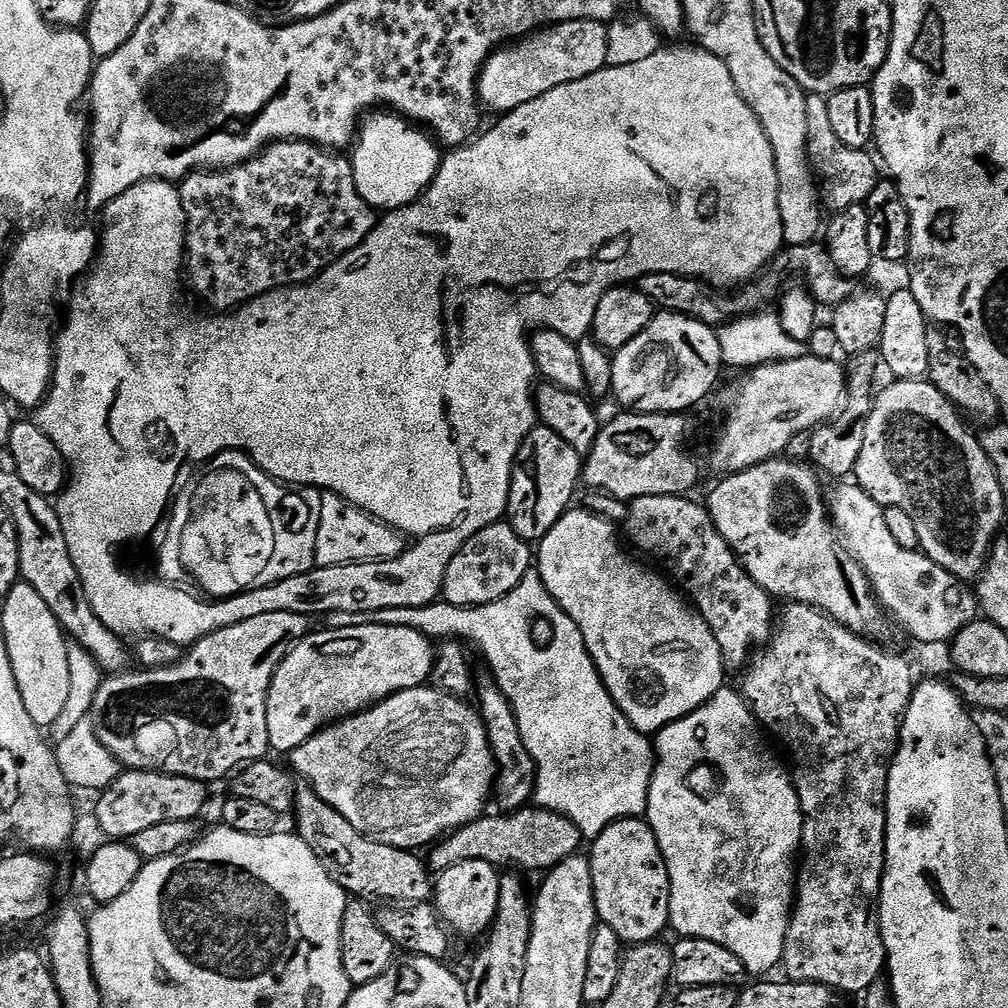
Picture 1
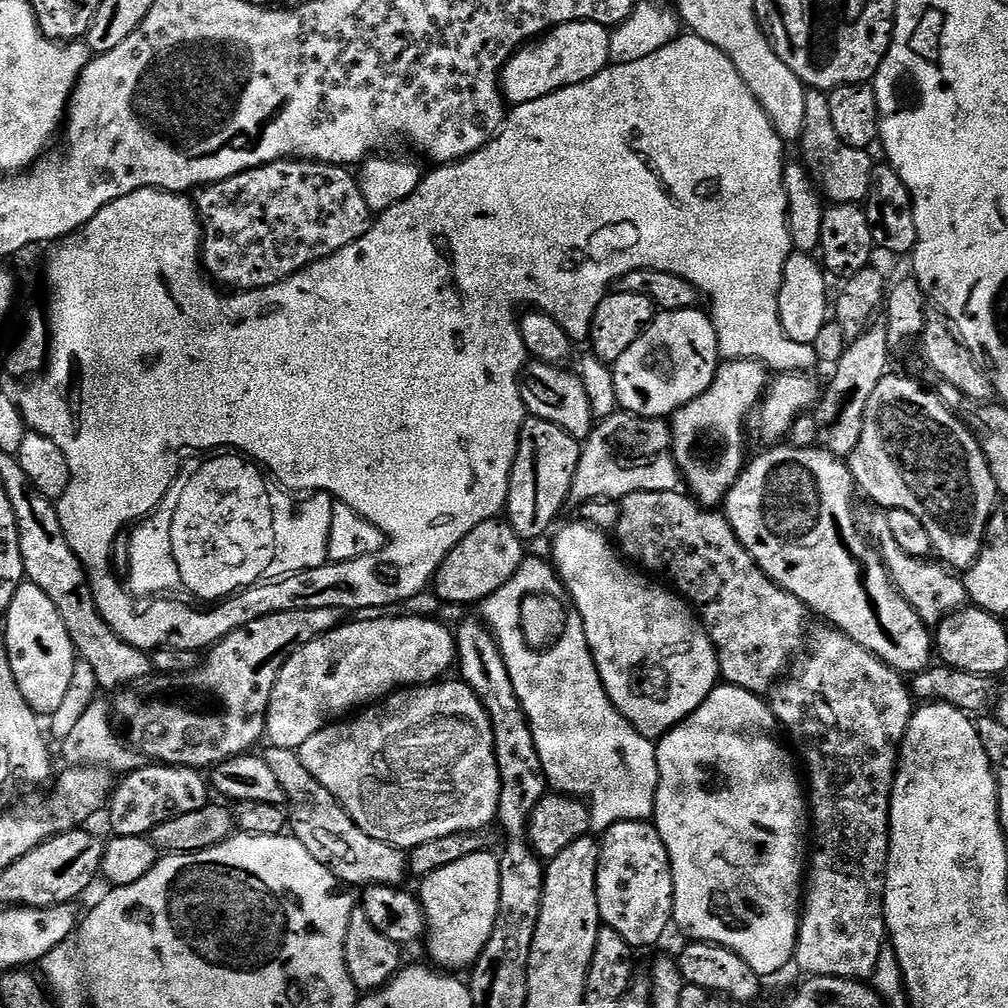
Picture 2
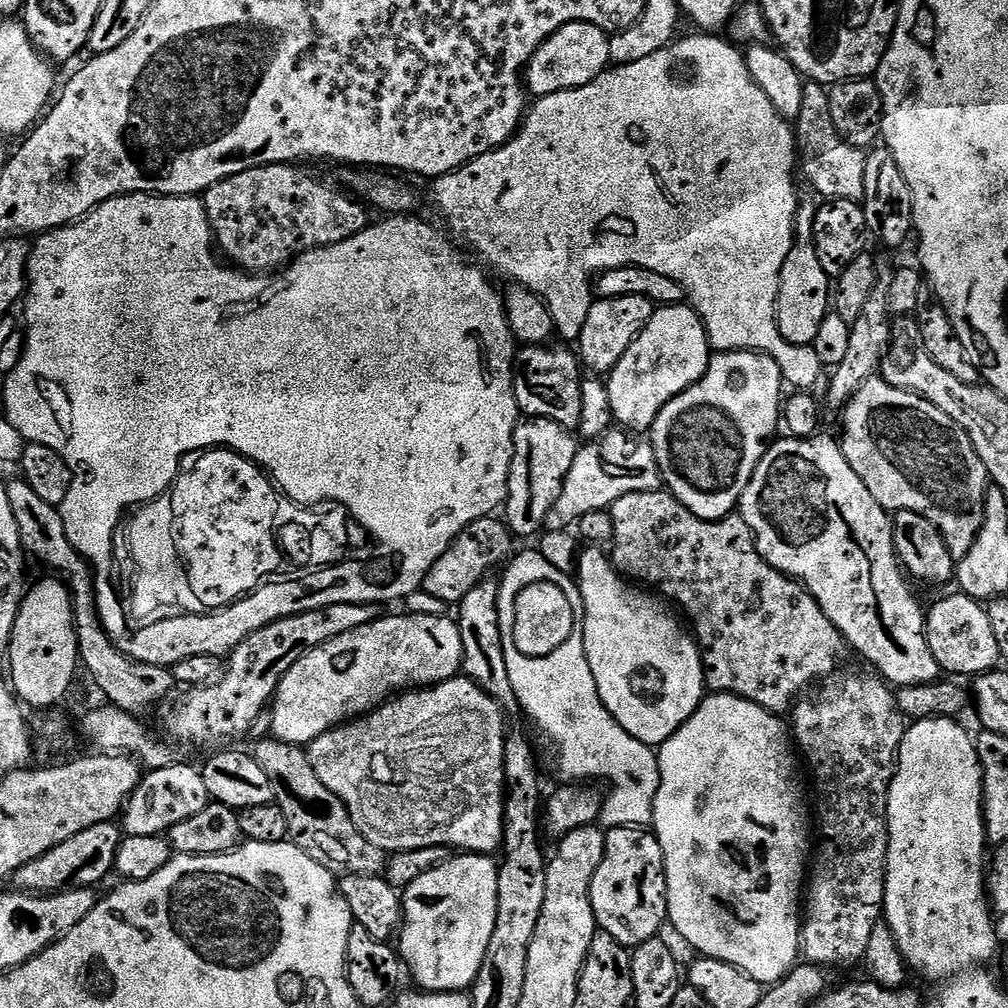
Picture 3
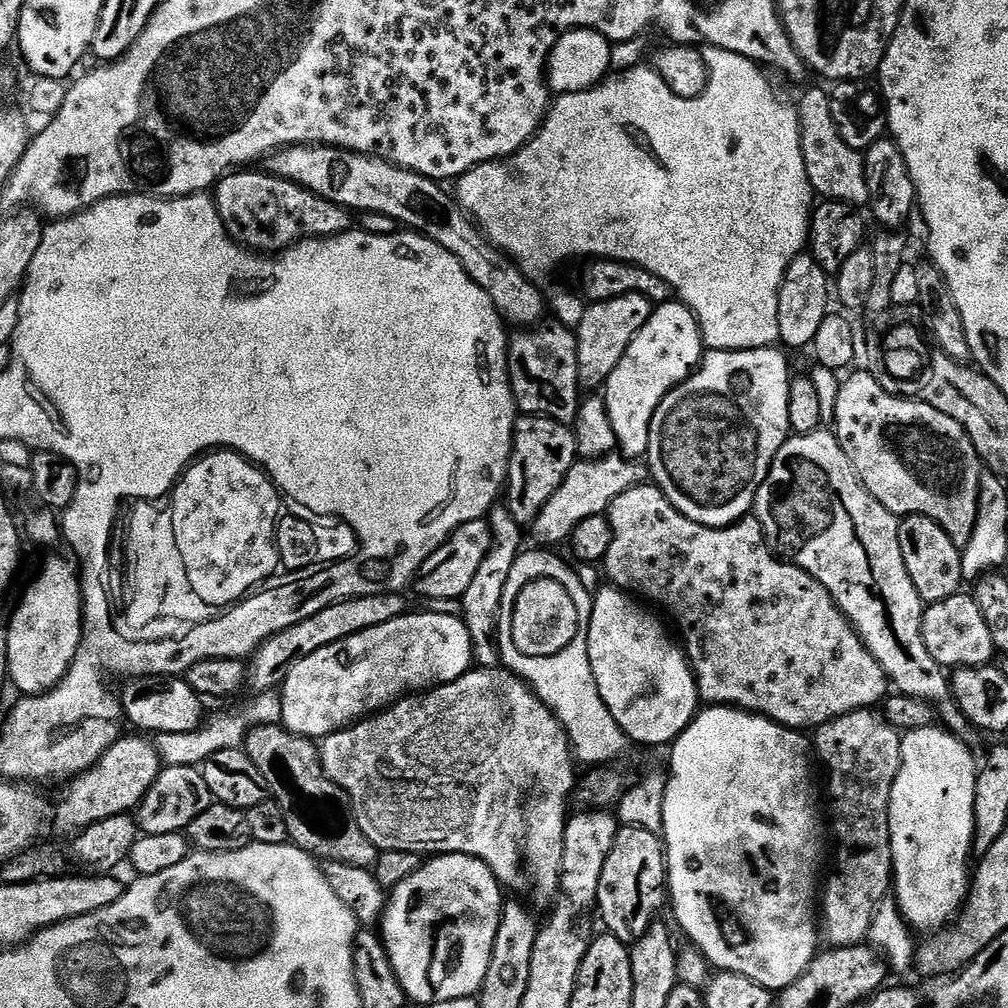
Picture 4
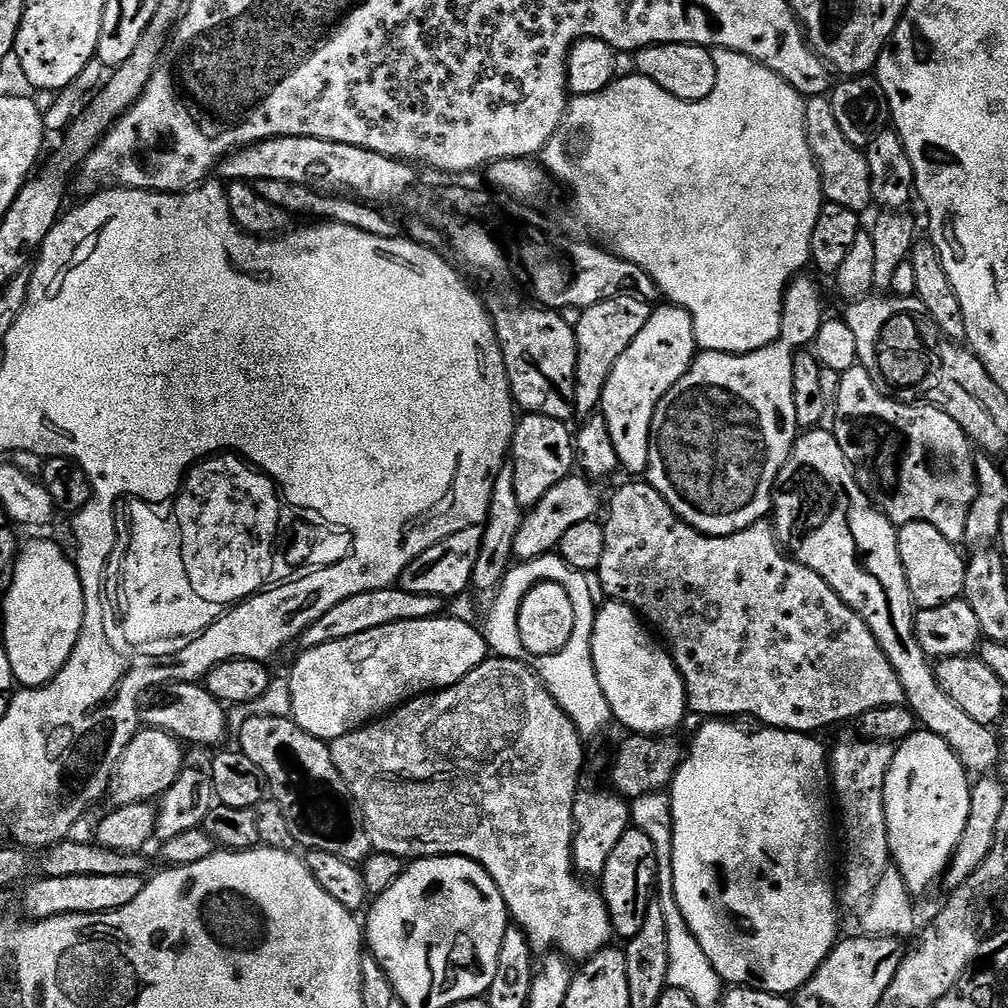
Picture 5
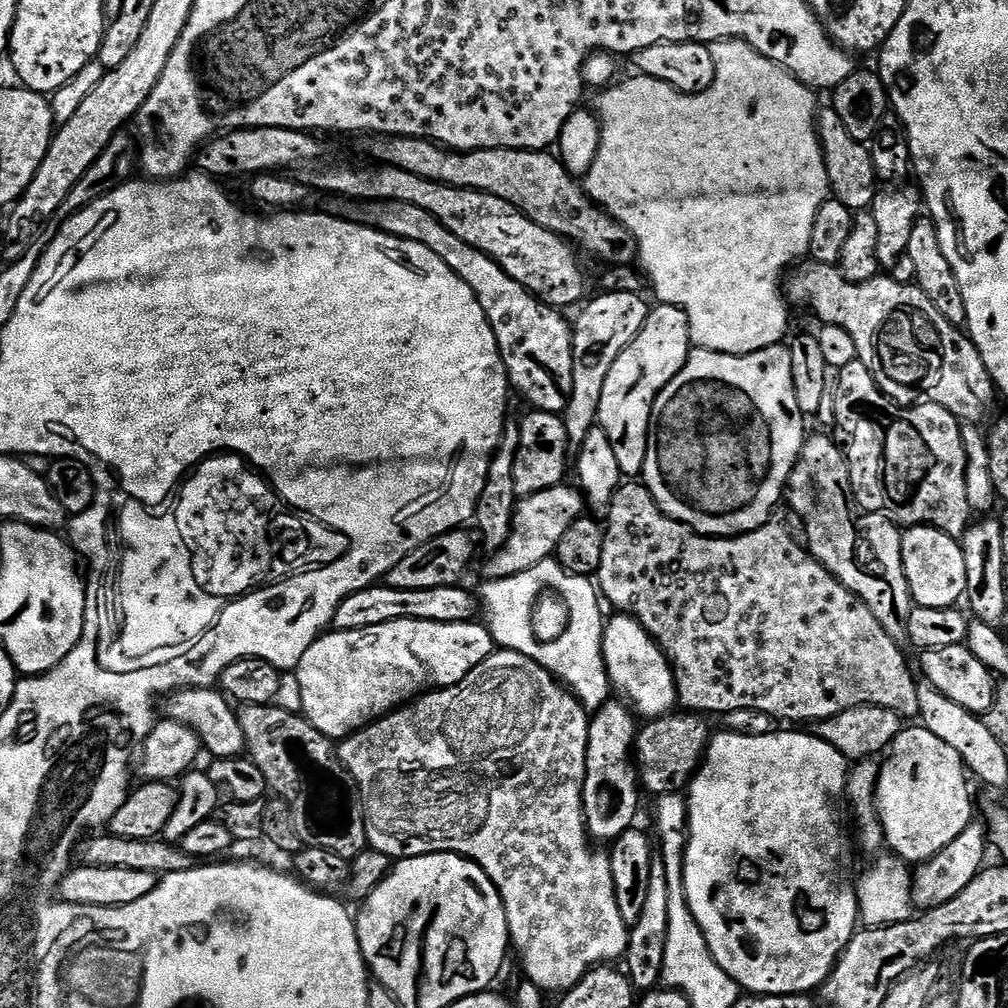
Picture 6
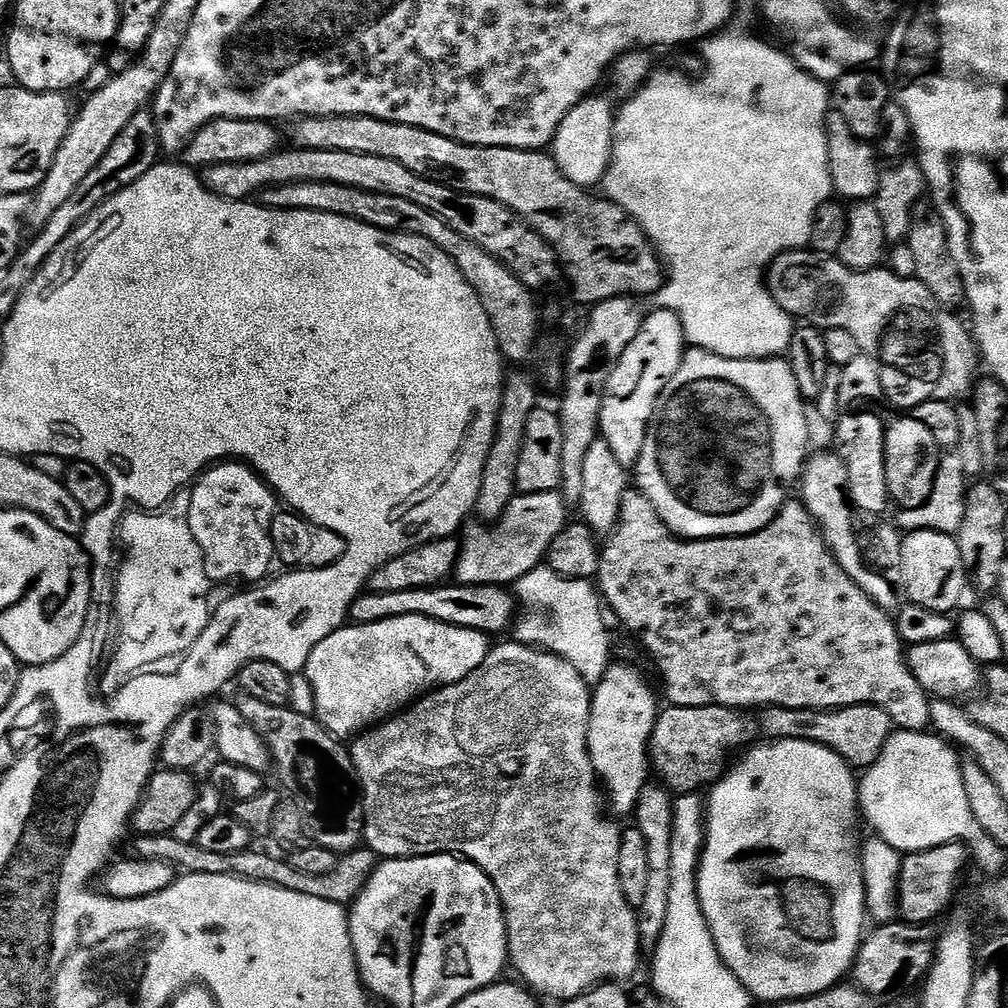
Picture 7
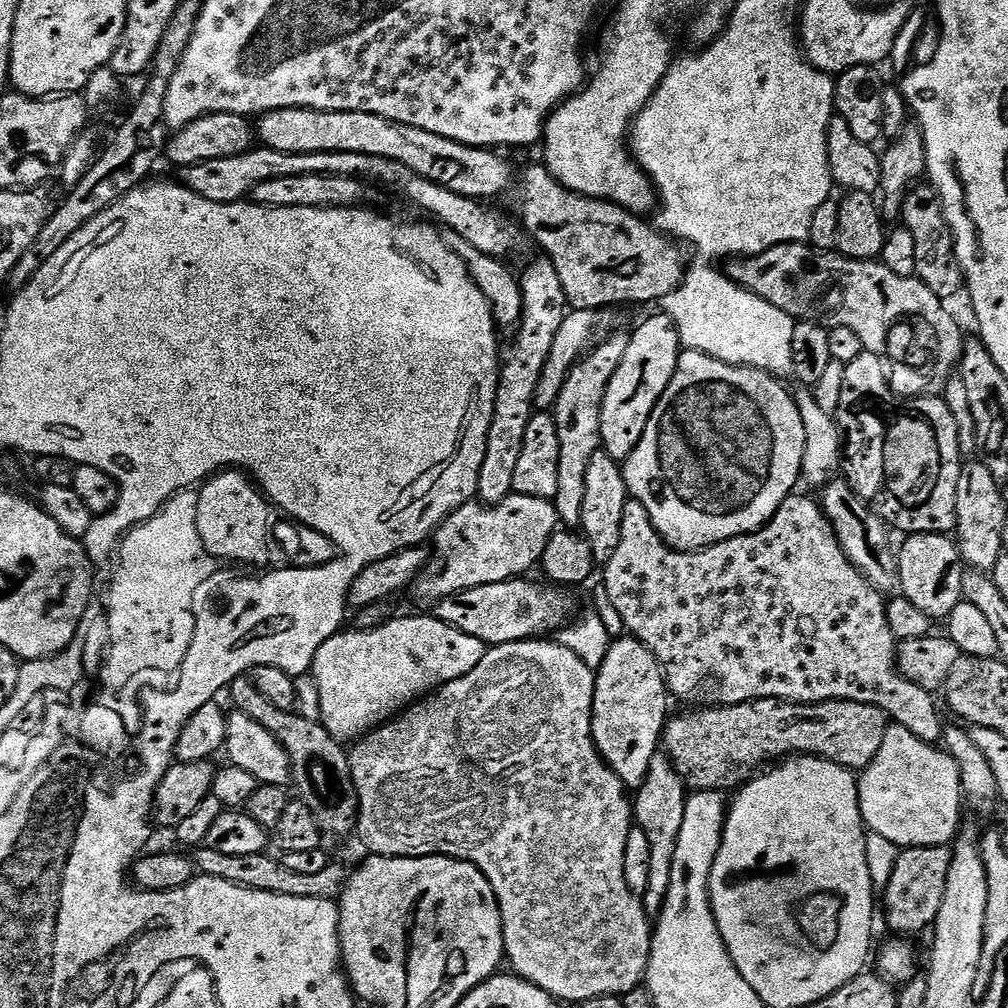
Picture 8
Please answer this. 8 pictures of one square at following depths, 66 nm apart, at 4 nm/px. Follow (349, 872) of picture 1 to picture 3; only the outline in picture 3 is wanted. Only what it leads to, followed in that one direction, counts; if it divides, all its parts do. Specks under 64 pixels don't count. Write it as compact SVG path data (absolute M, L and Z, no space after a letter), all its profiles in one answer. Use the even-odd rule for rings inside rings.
M275 738L257 739L254 745L258 766L266 770L266 778L270 778L276 791L275 803L282 806L288 819L291 843L301 848L310 858L333 869L341 868L339 871L344 874L353 872L379 876L385 871L384 849L374 846L374 842L370 842L360 833L344 800L338 798L334 790L326 790L326 786L322 786L322 778L316 776L307 751L301 745Z

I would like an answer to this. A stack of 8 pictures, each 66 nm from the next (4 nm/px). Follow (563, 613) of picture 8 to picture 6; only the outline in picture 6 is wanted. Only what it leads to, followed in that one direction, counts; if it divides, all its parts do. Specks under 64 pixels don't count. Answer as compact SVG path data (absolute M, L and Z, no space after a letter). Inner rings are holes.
M373 586L350 594L338 606L331 627L337 632L366 630L366 626L382 626L382 622L395 620L429 620L463 624L477 619L478 600L464 586L438 586L434 590L398 590L387 586Z

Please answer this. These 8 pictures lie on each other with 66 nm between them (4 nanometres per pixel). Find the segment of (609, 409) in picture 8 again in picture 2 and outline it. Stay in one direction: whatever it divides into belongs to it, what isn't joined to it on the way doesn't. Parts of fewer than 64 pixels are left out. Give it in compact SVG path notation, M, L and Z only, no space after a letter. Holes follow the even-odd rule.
M699 307L661 311L648 323L648 329L640 335L638 342L634 342L634 346L630 346L630 350L626 350L626 354L616 360L612 368L614 390L618 390L618 402L623 411L647 420L664 420L711 386L712 379L718 374L722 357L712 317L707 311L700 311Z

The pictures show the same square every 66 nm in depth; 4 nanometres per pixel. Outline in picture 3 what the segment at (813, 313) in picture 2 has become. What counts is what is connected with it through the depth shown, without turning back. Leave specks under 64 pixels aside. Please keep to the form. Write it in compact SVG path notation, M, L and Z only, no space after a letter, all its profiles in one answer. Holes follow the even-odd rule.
M801 199L796 206L796 238L782 266L780 285L778 286L778 302L776 316L781 336L792 344L815 345L818 330L822 330L822 322L827 318L830 305L834 300L834 284L822 270L822 262L818 259L818 250L812 241L814 220L816 218L817 201Z

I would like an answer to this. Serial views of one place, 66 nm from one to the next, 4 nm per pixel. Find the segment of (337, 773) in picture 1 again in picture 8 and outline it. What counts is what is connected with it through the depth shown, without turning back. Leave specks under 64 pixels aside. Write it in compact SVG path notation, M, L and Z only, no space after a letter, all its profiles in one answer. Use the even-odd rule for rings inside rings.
M533 638L530 640L519 640L513 644L497 644L489 647L484 653L482 662L470 670L462 678L454 682L437 688L435 692L424 697L423 700L417 700L410 708L405 708L395 718L383 723L379 728L367 733L359 742L351 745L348 752L348 761L350 762L350 774L354 778L356 787L356 827L355 831L360 832L360 840L369 849L369 853L378 856L448 856L451 860L465 860L467 864L473 864L484 877L490 882L490 886L496 895L496 901L500 907L500 917L502 918L502 934L504 935L504 954L507 963L512 963L511 971L520 976L523 980L528 980L534 986L546 990L551 996L556 997L557 1001L573 1000L579 1002L582 1000L593 1000L603 996L624 996L630 990L641 987L648 971L648 959L652 949L653 925L650 923L650 917L644 913L641 897L632 893L630 886L626 886L626 838L630 830L634 827L634 804L630 799L629 791L624 783L610 770L610 766L600 757L600 751L596 749L596 743L592 737L592 707L594 706L594 686L596 685L596 673L586 662L566 646L560 644L552 638Z

